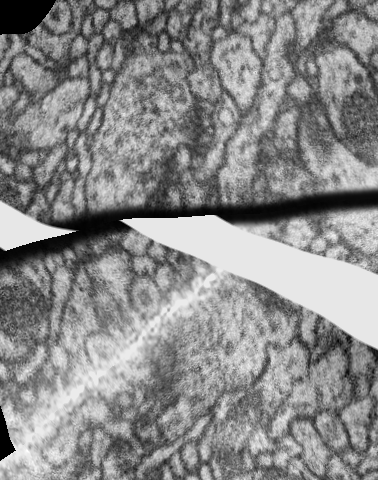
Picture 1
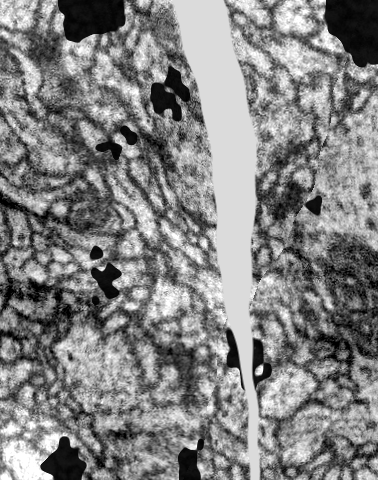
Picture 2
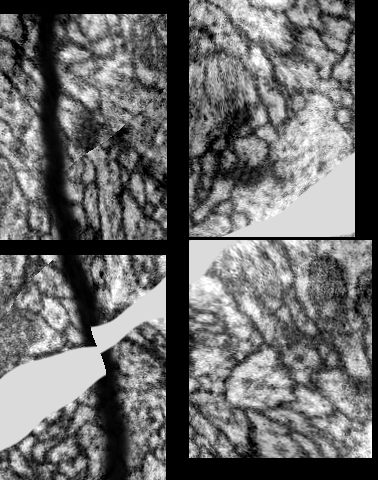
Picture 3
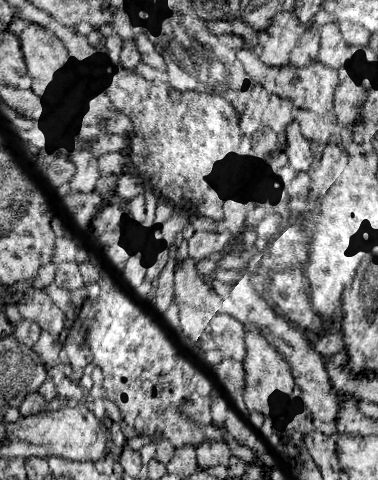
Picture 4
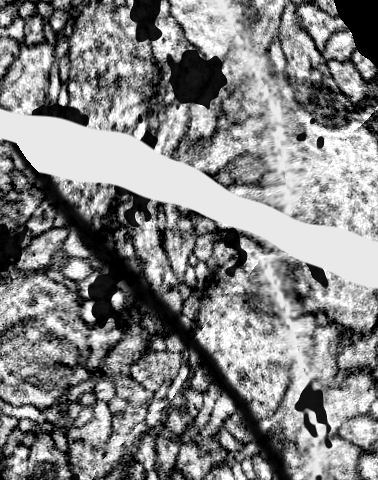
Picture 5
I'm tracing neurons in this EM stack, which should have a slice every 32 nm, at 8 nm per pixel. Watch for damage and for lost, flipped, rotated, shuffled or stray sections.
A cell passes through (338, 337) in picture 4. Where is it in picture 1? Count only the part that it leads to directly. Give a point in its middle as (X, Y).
(300, 89)

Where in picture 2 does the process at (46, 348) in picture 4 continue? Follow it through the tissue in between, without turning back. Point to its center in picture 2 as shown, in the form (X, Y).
(10, 349)

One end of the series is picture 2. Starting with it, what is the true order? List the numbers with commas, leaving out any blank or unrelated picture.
2, 3, 5, 1, 4

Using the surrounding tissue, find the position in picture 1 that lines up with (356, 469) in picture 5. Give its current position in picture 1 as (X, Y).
(321, 468)

